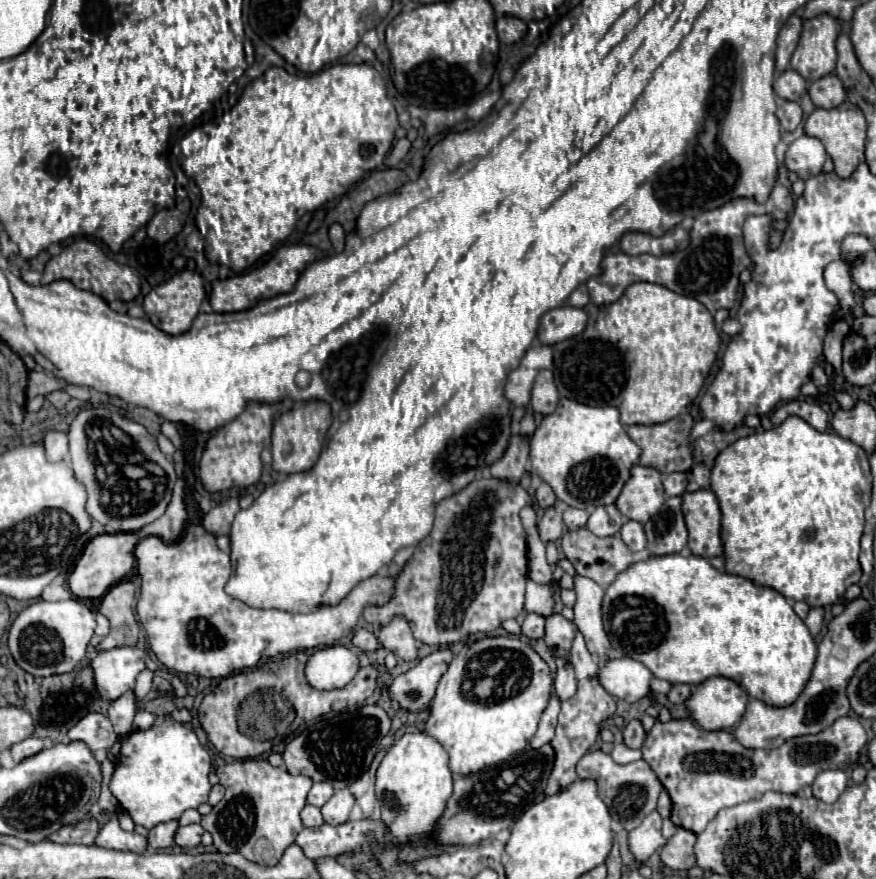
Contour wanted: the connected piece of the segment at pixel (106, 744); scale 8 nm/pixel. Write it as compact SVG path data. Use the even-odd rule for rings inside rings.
M92 712L86 714L70 732L68 732L70 740L80 740L84 742L92 752L98 750L110 750L114 746L114 742L118 740L110 720L104 714Z

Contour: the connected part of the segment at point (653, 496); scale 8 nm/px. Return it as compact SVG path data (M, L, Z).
M636 464L630 470L630 480L624 484L616 506L626 518L646 524L664 504L664 500L666 494L662 486L662 474L656 468Z

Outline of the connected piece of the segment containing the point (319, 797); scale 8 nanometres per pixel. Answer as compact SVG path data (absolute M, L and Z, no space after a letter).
M316 782L314 786L312 786L312 790L308 792L308 804L312 804L312 806L324 806L332 796L334 796L334 788L328 784L328 782Z

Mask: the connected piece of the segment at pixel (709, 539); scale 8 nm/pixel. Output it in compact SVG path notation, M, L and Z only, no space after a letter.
M712 490L684 494L684 518L688 526L688 548L696 556L714 558L724 554L722 546L722 512Z

